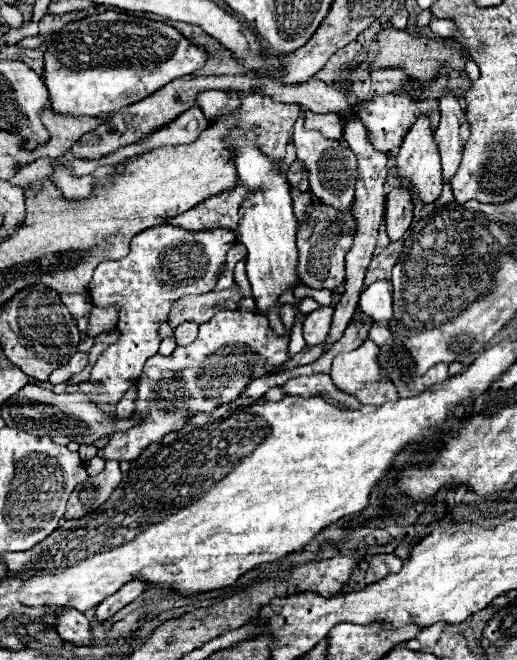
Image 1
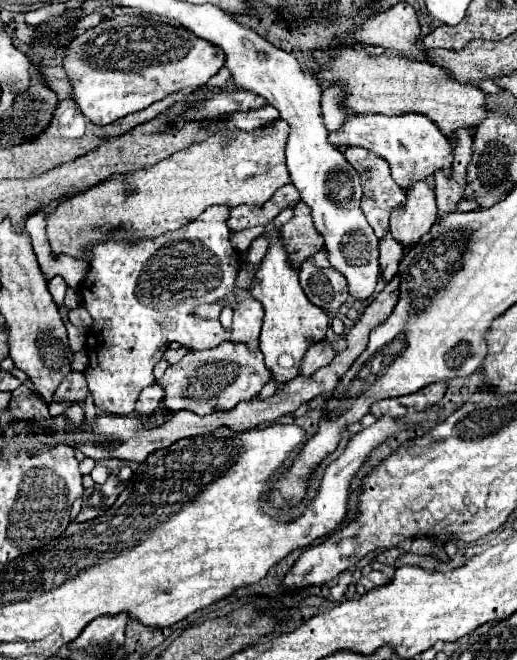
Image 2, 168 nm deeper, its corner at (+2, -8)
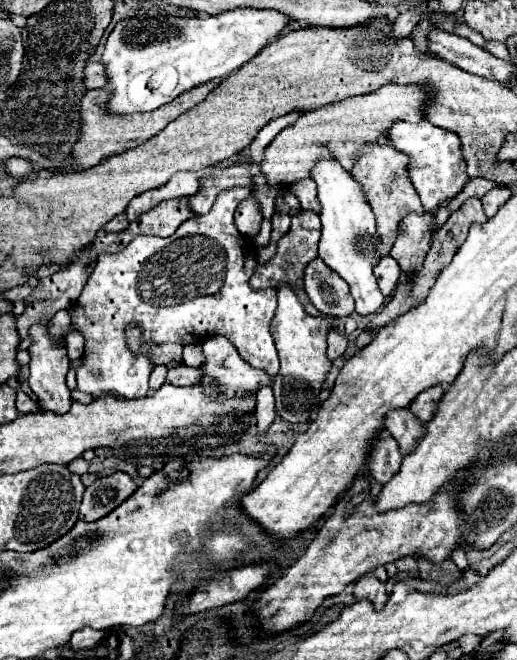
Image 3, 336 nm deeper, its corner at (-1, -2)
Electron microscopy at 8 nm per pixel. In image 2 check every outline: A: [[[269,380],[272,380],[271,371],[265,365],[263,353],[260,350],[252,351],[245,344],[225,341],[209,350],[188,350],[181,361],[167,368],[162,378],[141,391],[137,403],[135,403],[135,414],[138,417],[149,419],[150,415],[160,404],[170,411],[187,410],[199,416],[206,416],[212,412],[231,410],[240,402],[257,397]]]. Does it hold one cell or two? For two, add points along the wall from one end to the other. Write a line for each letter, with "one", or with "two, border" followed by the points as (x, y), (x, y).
A: two, border (156, 383), (163, 388), (161, 403)

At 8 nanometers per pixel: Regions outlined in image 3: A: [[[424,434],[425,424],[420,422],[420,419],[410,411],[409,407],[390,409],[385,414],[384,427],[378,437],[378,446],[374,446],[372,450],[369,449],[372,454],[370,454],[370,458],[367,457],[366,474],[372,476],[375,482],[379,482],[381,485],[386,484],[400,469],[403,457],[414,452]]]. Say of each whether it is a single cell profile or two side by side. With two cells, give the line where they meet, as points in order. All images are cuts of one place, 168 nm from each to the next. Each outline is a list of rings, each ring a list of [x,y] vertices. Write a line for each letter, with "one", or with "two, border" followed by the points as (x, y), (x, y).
A: two, border (384, 426), (396, 442), (403, 456)

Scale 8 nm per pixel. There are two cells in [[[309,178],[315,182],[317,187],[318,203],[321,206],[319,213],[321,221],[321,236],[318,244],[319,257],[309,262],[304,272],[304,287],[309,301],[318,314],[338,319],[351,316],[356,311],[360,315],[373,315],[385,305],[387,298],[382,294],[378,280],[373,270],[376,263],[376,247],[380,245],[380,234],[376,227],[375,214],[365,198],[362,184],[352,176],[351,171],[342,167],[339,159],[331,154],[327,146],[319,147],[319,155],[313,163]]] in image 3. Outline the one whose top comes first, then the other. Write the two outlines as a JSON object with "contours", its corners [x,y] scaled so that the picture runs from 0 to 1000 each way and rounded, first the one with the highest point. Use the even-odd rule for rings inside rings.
{"contours":[[[[632,221],[617,223],[617,235],[605,247],[598,270],[613,283],[615,308],[621,312],[617,323],[621,335],[621,358],[615,370],[617,391],[631,398],[640,409],[650,409],[658,421],[675,430],[677,445],[687,456],[687,471],[696,477],[721,477],[745,462],[749,452],[739,445],[731,424],[721,409],[727,398],[727,374],[735,371],[735,355],[727,344],[725,324],[706,300],[700,279],[681,267],[679,259],[662,253],[656,241],[640,233]]],[[[617,389],[598,397],[590,408],[586,438],[600,459],[613,467],[615,476],[642,483],[660,479],[665,483],[687,471],[687,456],[677,445],[675,430]]]]}

